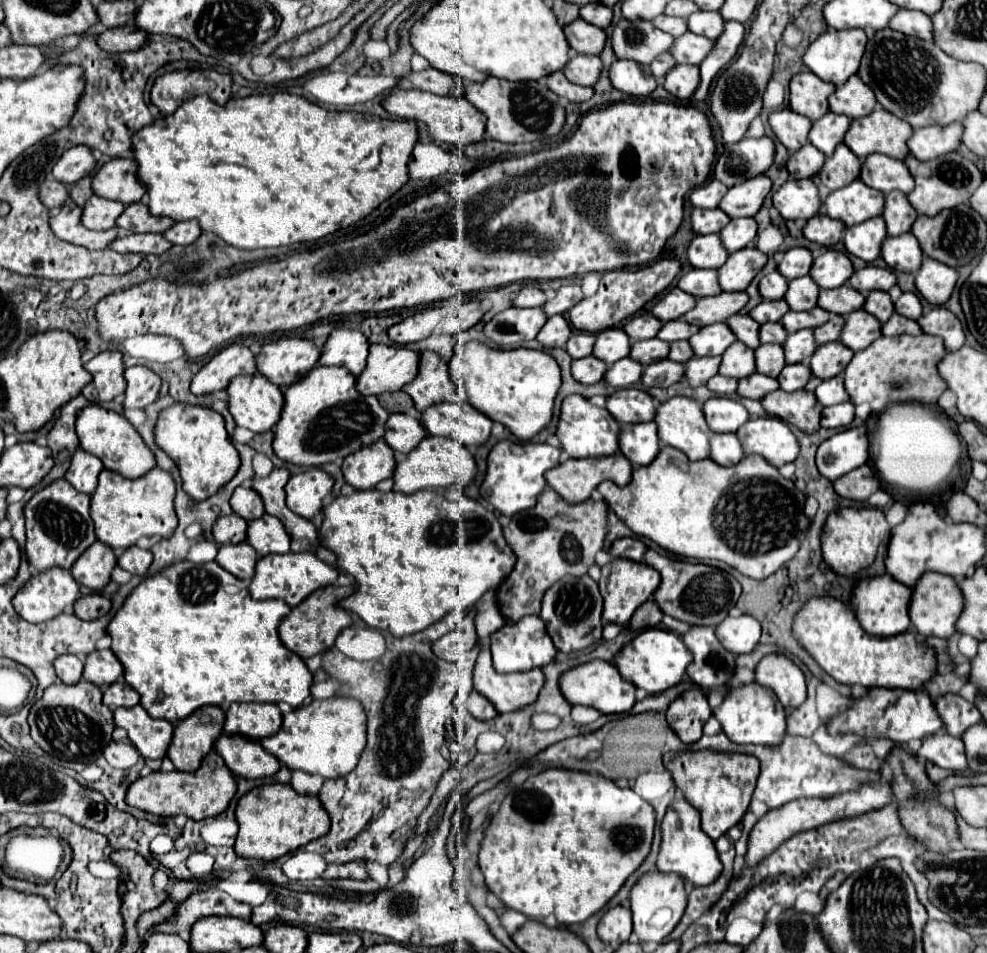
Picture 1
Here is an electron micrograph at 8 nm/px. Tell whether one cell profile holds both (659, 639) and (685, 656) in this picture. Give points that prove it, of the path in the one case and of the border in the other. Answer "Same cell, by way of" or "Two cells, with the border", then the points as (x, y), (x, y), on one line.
Same cell, by way of (674, 657)

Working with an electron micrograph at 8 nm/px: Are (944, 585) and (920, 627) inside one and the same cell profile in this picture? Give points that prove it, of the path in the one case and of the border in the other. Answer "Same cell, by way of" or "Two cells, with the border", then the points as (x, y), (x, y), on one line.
Same cell, by way of (924, 623)

